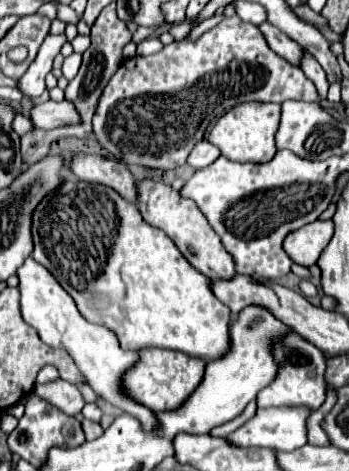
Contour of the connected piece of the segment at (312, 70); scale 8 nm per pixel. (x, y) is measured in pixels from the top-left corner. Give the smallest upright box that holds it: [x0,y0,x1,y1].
[301,53,329,99]

